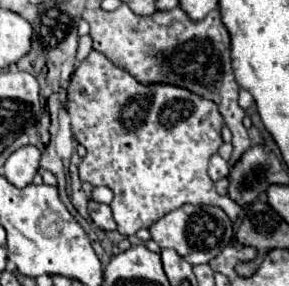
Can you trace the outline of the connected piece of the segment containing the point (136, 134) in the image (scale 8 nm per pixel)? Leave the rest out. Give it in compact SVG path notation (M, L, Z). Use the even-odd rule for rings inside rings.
M93 50L71 76L67 86L67 110L71 114L71 130L75 140L87 148L87 154L79 164L79 176L81 180L91 180L95 186L107 186L113 190L115 196L111 210L119 234L133 236L141 228L149 230L153 222L185 204L219 206L231 222L235 222L241 214L241 206L237 206L237 202L229 196L217 194L215 184L207 174L209 158L217 154L223 144L223 118L213 102L203 100L201 96L179 86L141 86L131 74L119 66L113 66L101 52Z

